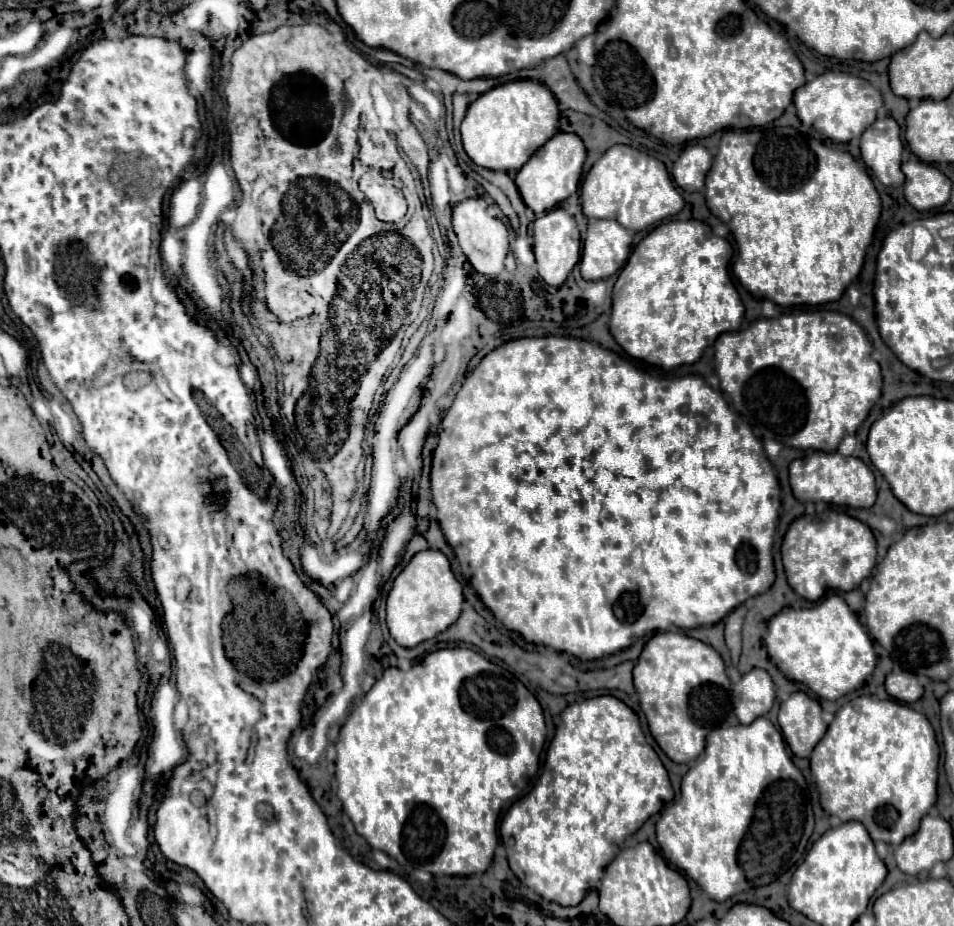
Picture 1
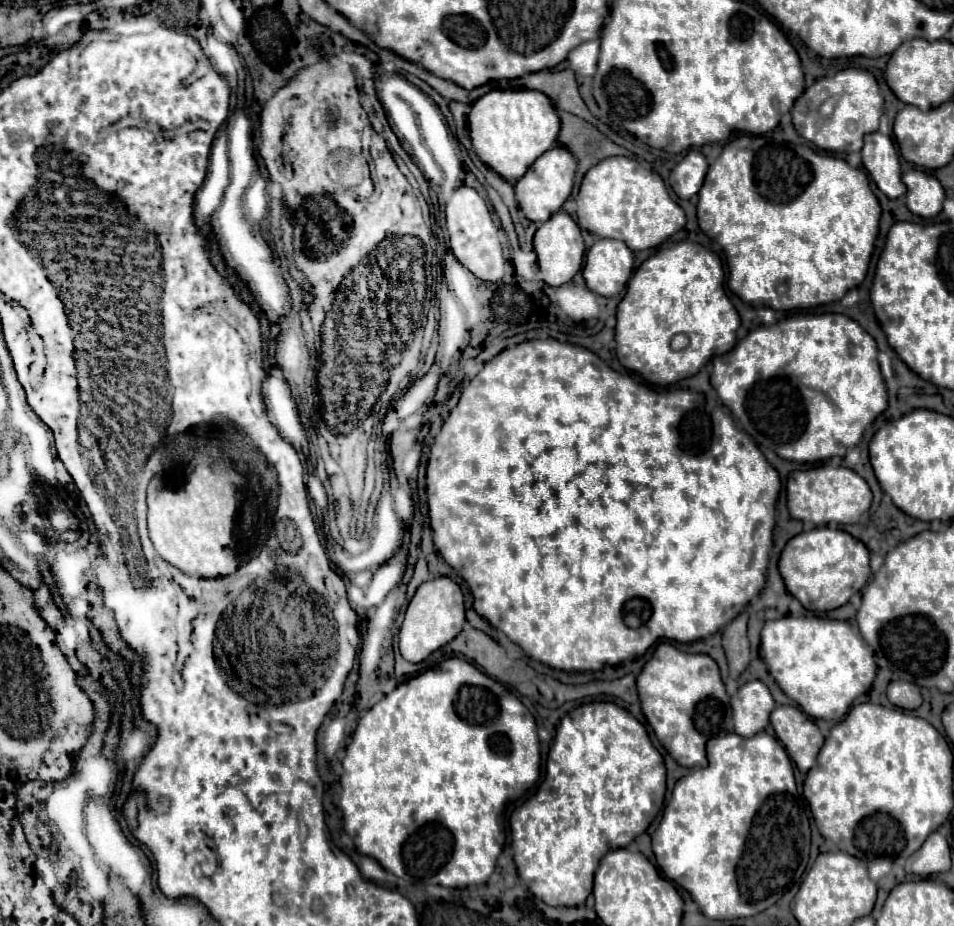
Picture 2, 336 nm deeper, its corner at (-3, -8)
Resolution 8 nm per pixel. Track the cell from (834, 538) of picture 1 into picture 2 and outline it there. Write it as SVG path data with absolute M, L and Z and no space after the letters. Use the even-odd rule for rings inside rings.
M812 528L794 536L782 550L778 570L788 592L800 600L806 610L836 610L844 606L852 594L860 592L870 576L868 548L842 530Z

